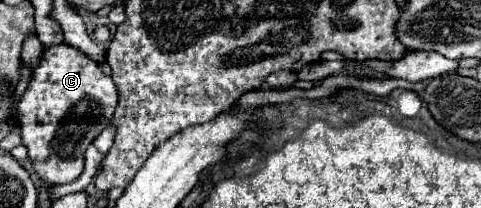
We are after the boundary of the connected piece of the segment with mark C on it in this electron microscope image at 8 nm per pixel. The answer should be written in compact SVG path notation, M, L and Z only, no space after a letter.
M60 43L46 47L40 55L38 67L34 67L30 83L18 103L18 123L22 133L22 145L28 149L28 157L32 161L34 171L38 177L50 185L70 183L74 181L82 169L84 169L84 151L88 145L94 143L94 139L100 135L104 127L108 127L110 117L114 115L114 109L118 105L118 91L112 81L112 77L104 75L94 59L90 59L86 53L74 49L72 45Z

